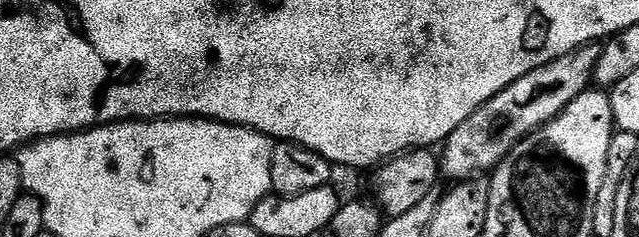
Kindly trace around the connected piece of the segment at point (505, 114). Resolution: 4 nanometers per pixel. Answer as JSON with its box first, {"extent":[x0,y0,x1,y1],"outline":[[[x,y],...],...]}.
{"extent":[440,45,600,181],"outline":[[[589,45],[579,47],[538,69],[530,69],[526,77],[518,77],[502,93],[490,97],[486,105],[482,105],[450,137],[442,144],[440,169],[445,180],[467,181],[477,173],[491,173],[508,154],[528,135],[533,135],[546,126],[554,117],[558,117],[579,95],[589,90],[593,82],[600,47]]]}

